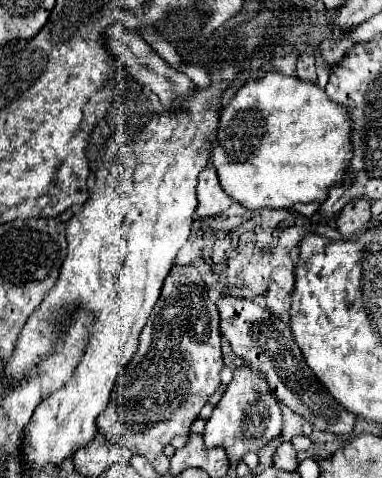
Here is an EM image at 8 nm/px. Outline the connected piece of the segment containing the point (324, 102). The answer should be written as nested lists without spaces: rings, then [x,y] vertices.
[[[268,72],[262,80],[250,80],[238,88],[236,96],[224,106],[220,130],[214,142],[214,168],[224,192],[246,210],[282,210],[298,202],[324,202],[332,184],[338,184],[352,158],[350,114],[332,102],[314,82]]]

